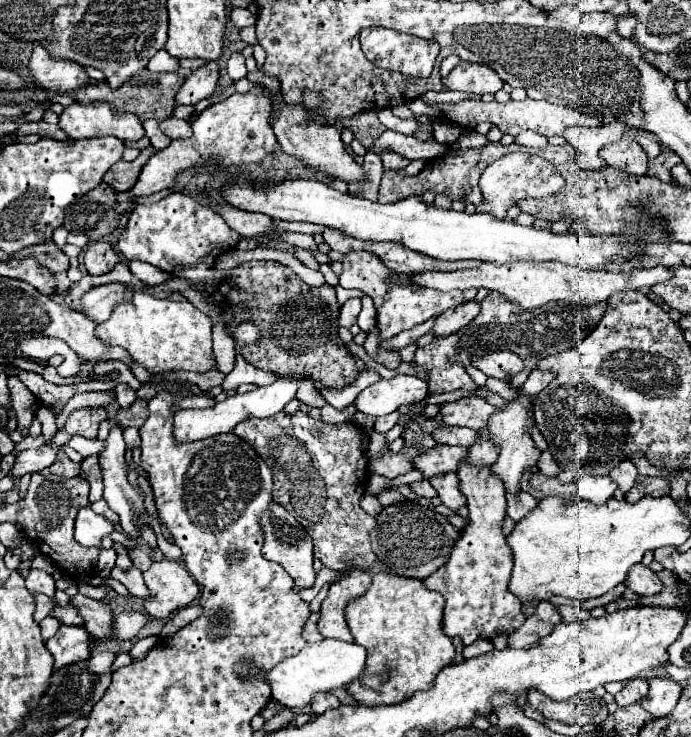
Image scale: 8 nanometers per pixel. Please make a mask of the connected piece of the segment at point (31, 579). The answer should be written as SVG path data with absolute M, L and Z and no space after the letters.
M32 569L30 575L26 577L26 589L32 593L32 595L38 595L38 593L44 593L48 597L54 597L54 577L48 575L46 571L38 571L38 569Z

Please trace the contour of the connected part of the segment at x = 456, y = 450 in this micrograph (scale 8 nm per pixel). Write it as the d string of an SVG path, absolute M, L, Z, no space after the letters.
M436 445L428 453L422 453L416 461L416 469L424 473L424 477L432 479L450 471L458 471L462 461L468 457L468 449L464 447L450 447L450 445Z

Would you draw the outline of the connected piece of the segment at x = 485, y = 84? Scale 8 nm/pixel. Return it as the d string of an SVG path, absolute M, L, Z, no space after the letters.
M460 61L452 69L452 73L444 79L444 85L448 89L472 91L472 93L484 95L484 93L496 93L496 91L500 91L504 87L504 81L488 65Z

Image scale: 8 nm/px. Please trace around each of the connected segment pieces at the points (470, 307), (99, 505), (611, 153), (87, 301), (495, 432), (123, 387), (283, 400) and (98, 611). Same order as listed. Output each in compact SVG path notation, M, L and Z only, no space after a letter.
M466 301L464 305L460 305L460 309L448 309L440 317L436 317L436 323L430 329L430 333L434 337L452 335L460 331L464 325L468 325L478 315L478 311L480 311L480 305L476 301Z
M100 499L100 501L94 501L92 505L90 505L92 509L94 509L94 513L98 513L98 515L104 515L108 521L112 521L112 523L118 523L118 517L116 517L116 513L108 507L108 503L104 501L104 499Z
M622 137L620 141L606 145L602 151L604 161L614 167L620 169L628 175L646 175L648 173L648 157L644 153L644 149L640 147L640 143Z
M108 283L108 285L100 285L100 287L94 287L90 289L88 293L82 295L82 313L88 315L94 323L102 323L104 319L110 317L112 313L112 307L122 301L122 299L128 299L132 295L132 291L122 285L122 283Z
M522 395L518 401L510 401L506 409L500 409L496 413L496 417L492 417L492 421L488 421L488 431L490 431L490 441L500 449L498 461L490 467L492 475L500 477L504 483L504 489L512 495L518 495L520 489L520 479L522 475L536 465L538 457L540 457L540 449L534 445L534 441L530 439L530 425L532 425L532 417L530 417L530 409L528 403L532 403L532 397Z
M118 383L114 391L116 391L116 401L120 403L122 409L128 409L136 401L136 391L126 385L126 383Z
M278 377L272 385L266 387L256 387L250 393L244 395L234 395L228 397L226 401L216 403L212 409L182 409L176 413L174 417L174 433L176 433L176 441L198 441L198 439L206 439L206 437L214 437L218 433L228 433L232 431L240 421L258 417L272 417L276 413L280 413L286 403L290 403L292 399L296 399L296 391L298 391L298 383L296 379L290 377Z
M74 595L70 599L70 603L78 609L80 617L84 619L84 627L86 631L92 635L92 637L108 637L112 635L112 623L114 623L114 615L112 615L112 609L108 603L104 601L94 601L90 597L84 597L84 595Z

